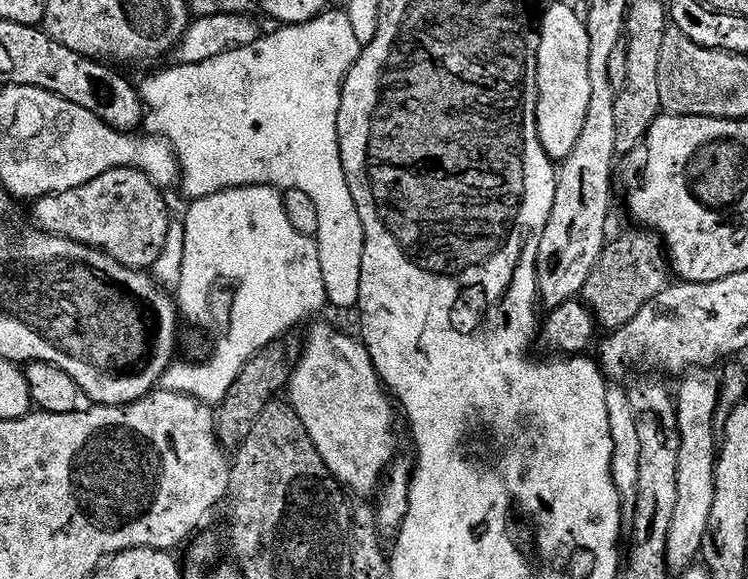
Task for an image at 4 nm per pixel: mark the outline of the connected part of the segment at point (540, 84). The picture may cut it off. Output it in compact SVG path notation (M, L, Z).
M568 4L543 9L536 96L536 125L544 152L553 162L563 162L578 142L590 104L590 35L585 17Z

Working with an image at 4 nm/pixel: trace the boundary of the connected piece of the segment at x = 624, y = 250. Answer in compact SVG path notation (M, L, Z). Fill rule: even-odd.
M633 229L620 235L616 240L611 239L606 244L600 260L593 268L593 272L586 278L582 291L583 303L587 305L589 311L595 317L595 323L601 329L602 327L608 328L604 330L615 330L629 324L646 302L664 292L670 284L670 279L668 280L670 266L660 238L646 230Z

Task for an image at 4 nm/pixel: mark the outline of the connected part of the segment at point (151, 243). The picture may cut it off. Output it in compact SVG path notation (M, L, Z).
M137 168L106 170L106 174L98 174L98 178L82 186L55 192L50 196L52 200L42 197L44 204L40 202L40 208L37 209L37 215L45 228L92 244L104 245L127 268L152 270L159 262L160 255L168 244L168 204L164 201L165 193L154 182L150 182L145 172L140 172Z

